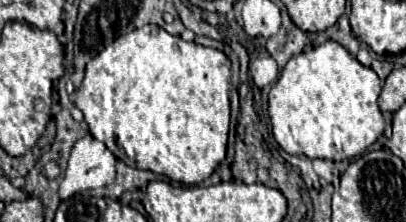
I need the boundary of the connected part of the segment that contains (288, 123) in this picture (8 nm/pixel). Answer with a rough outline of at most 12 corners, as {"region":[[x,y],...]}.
{"region":[[335,40],[269,92],[287,154],[333,162],[384,132],[379,76]]}

